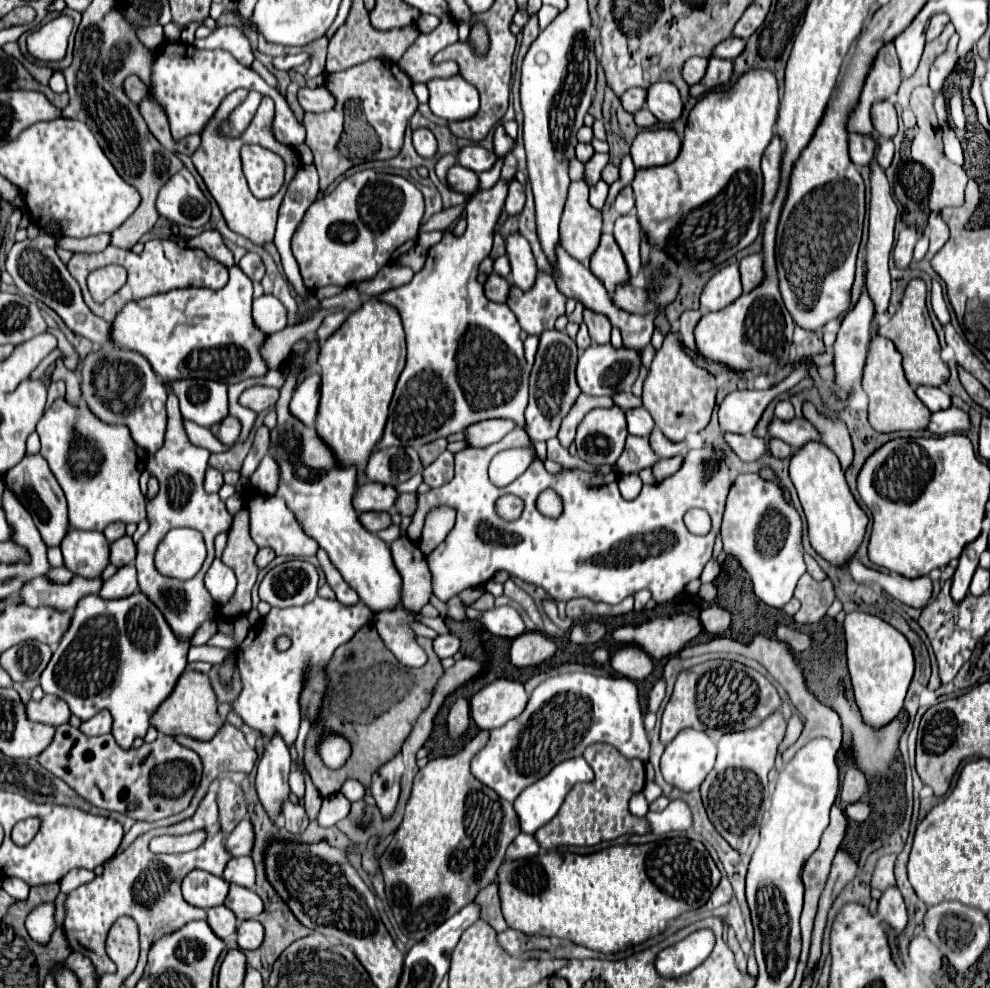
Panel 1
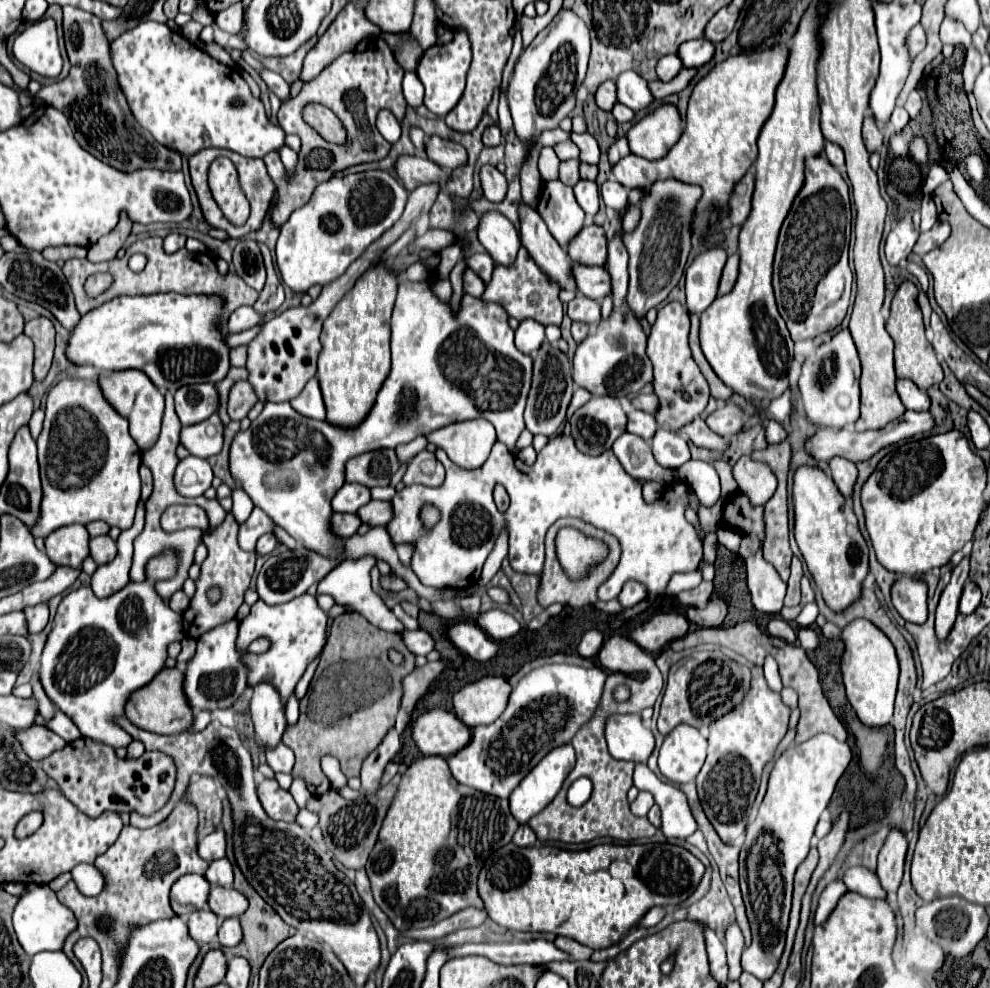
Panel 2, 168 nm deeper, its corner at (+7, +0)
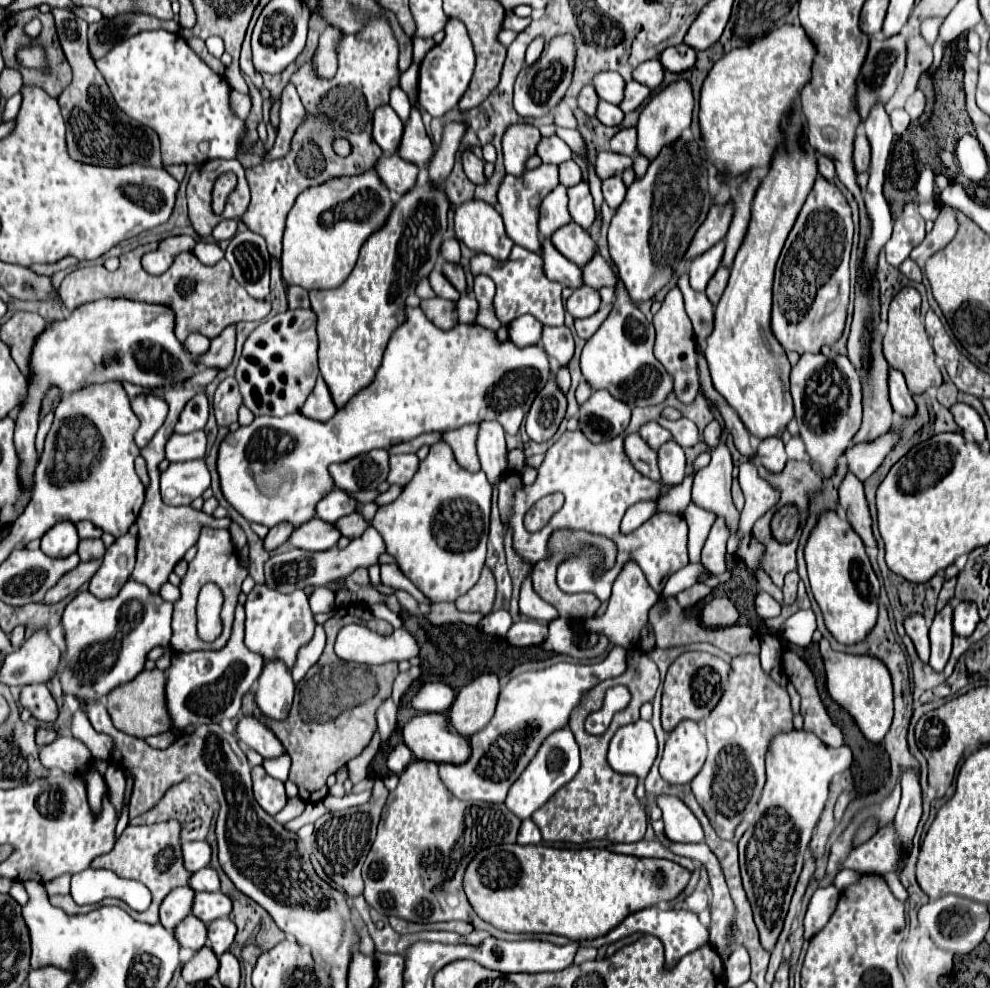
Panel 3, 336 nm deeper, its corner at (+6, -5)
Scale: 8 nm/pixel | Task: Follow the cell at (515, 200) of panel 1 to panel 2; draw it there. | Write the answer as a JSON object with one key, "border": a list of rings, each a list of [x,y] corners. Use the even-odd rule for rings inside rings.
{"border":[[[483,164],[481,166],[481,188],[483,188],[483,196],[491,202],[501,202],[507,194],[507,182],[505,176],[491,164]]]}

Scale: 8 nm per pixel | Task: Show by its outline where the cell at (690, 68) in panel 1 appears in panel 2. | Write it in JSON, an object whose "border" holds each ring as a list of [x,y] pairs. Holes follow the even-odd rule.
{"border":[[[675,54],[671,56],[663,56],[657,60],[657,66],[655,66],[655,72],[657,72],[657,78],[661,82],[669,82],[671,78],[675,78],[681,70],[681,64],[679,64],[679,58]]]}

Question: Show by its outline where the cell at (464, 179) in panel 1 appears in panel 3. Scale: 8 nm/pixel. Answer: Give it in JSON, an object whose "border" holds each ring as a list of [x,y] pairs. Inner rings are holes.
{"border":[[[400,155],[382,157],[376,165],[376,173],[394,197],[402,197],[404,193],[408,193],[418,179],[418,167],[410,161],[404,161]]]}

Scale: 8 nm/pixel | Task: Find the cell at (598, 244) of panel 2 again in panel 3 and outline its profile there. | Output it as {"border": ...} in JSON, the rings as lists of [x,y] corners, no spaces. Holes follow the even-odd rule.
{"border":[[[568,223],[560,227],[552,235],[552,243],[566,259],[576,263],[578,267],[584,267],[598,251],[598,245],[590,237],[590,233],[580,229],[576,223]]]}

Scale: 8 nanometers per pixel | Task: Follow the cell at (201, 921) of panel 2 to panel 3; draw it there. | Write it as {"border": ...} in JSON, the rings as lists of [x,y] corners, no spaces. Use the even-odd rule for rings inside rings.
{"border":[[[188,915],[176,929],[176,939],[180,943],[180,962],[181,966],[187,963],[193,955],[206,945],[208,939],[208,927],[204,921],[200,921],[194,915]]]}

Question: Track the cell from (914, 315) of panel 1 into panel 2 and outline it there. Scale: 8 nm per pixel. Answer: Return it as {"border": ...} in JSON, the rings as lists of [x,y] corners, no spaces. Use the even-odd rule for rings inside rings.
{"border":[[[903,282],[891,302],[891,316],[887,320],[887,332],[895,342],[895,372],[899,378],[913,380],[921,390],[927,390],[933,384],[939,384],[943,380],[943,370],[935,358],[935,352],[925,338],[923,318],[917,304],[917,286],[913,282]]]}

